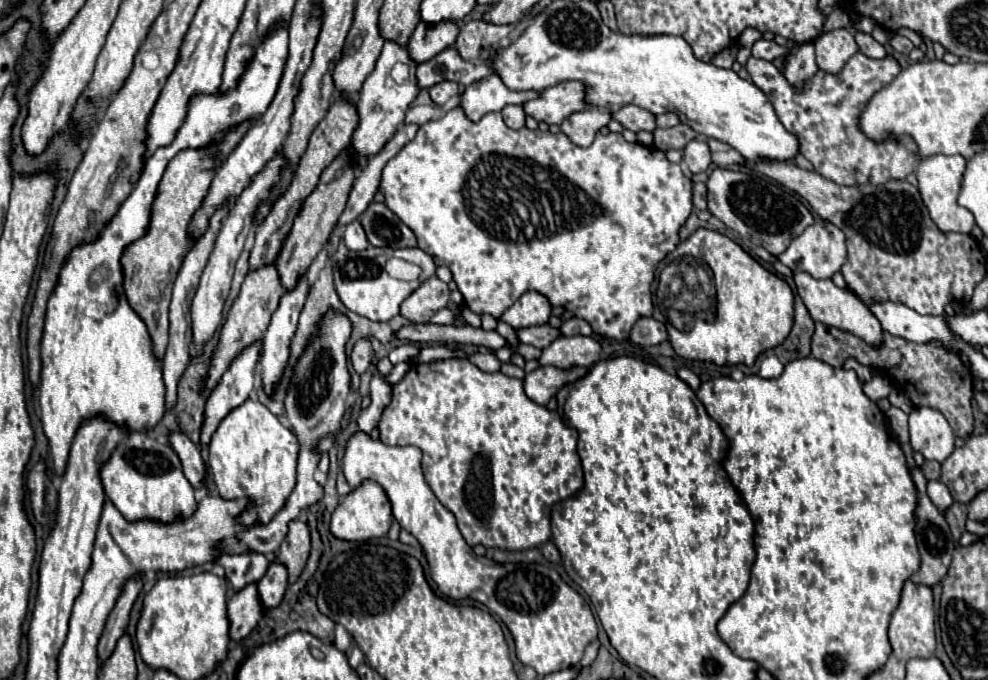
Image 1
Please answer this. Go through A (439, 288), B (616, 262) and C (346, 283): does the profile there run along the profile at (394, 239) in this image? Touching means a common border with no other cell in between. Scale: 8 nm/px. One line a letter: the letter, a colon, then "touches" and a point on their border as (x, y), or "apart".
A: apart
B: touches (402, 222)
C: touches (392, 247)

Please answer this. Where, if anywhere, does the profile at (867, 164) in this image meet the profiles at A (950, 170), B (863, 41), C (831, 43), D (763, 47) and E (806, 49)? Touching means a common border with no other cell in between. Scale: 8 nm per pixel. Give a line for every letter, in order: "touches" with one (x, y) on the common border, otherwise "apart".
A: touches (915, 166)
B: touches (871, 57)
C: touches (842, 67)
D: touches (763, 59)
E: touches (791, 83)

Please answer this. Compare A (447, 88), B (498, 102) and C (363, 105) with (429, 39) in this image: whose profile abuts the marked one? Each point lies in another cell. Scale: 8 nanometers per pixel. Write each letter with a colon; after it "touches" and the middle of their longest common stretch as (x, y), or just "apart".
A: apart
B: apart
C: touches (410, 54)

